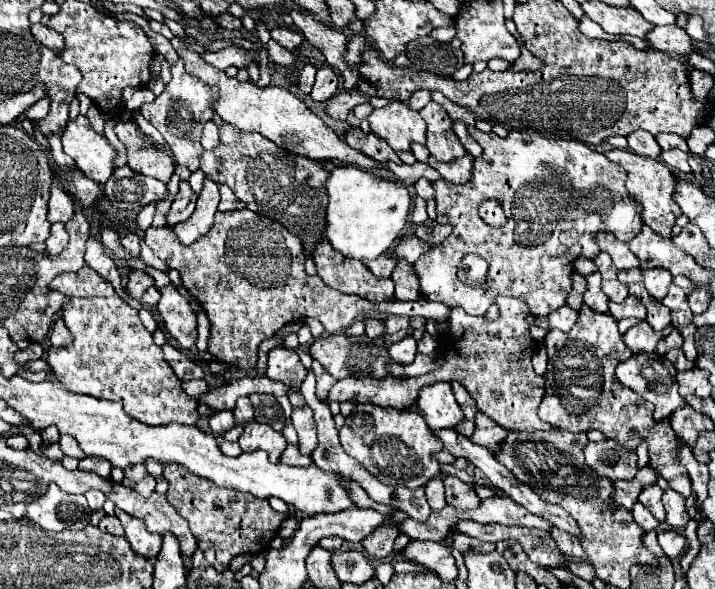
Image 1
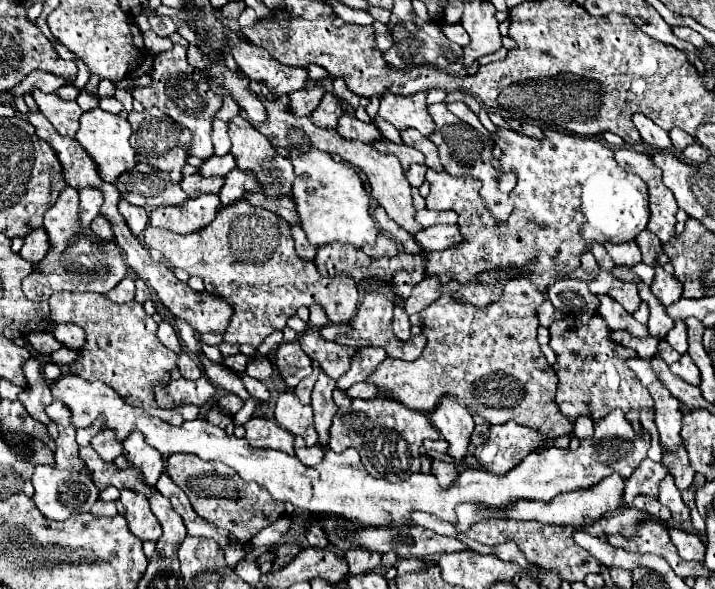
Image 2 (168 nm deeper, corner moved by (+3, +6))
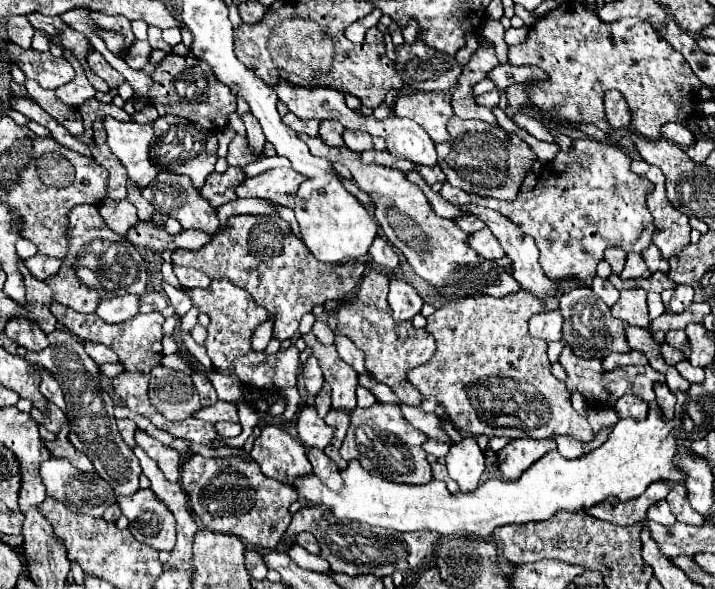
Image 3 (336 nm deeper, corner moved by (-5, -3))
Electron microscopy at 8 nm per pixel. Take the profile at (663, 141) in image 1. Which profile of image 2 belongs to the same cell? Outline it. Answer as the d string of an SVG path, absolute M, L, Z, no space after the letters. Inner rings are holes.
M673 128L673 130L669 132L669 136L671 136L671 140L673 140L673 148L675 148L677 152L681 152L681 148L687 148L689 144L695 144L695 138L689 136L687 132L679 130L679 128Z

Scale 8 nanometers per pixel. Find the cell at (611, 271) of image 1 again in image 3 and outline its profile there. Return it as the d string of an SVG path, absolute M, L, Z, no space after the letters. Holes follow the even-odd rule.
M611 247L605 251L605 261L611 265L613 273L619 275L625 267L625 251L623 249L617 249L617 247Z

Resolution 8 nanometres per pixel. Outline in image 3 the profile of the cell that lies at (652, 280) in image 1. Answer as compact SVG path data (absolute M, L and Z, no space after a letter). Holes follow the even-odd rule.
M677 285L675 287L675 295L671 297L669 305L671 305L671 311L673 313L683 313L693 301L693 293L691 293L691 287L689 285Z

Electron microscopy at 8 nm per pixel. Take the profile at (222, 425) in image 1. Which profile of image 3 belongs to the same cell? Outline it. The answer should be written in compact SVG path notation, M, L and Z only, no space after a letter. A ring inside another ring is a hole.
M215 423L215 429L221 437L235 437L235 435L241 433L239 423Z

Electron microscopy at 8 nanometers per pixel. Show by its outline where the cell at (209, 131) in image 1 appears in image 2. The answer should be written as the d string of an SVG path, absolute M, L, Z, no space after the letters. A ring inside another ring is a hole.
M215 120L213 122L213 146L215 146L215 154L217 156L225 156L231 150L231 140L227 136L227 122L223 120Z

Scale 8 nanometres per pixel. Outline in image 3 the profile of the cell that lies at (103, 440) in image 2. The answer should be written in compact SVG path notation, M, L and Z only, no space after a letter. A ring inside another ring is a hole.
M117 419L117 429L119 429L119 433L121 433L123 441L133 449L133 447L135 447L133 433L135 433L135 429L137 429L135 421L131 421L131 419Z

